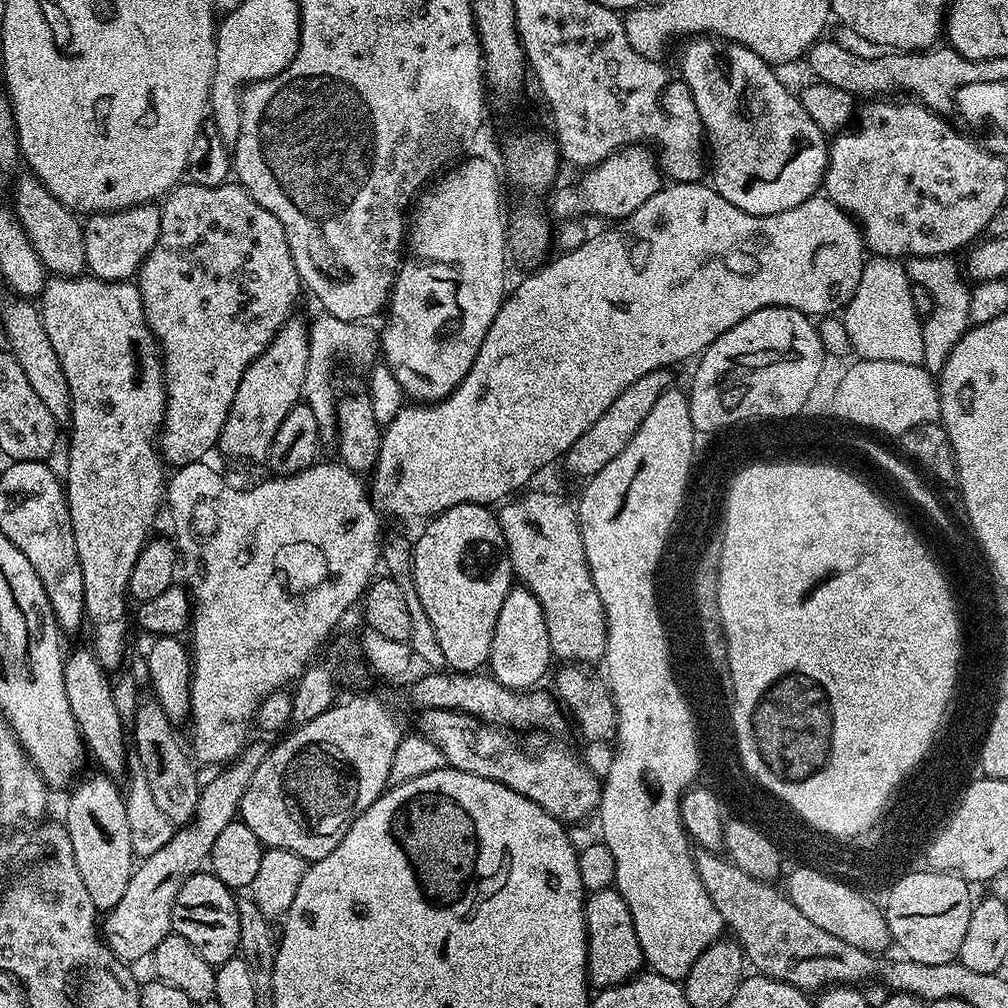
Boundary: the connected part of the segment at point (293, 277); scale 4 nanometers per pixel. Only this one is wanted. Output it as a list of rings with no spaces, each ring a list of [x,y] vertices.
[[[191,182],[181,183],[167,193],[160,217],[162,226],[158,234],[158,242],[154,242],[154,246],[148,251],[148,255],[144,257],[138,269],[138,287],[144,303],[144,317],[148,319],[148,329],[156,338],[164,365],[166,407],[164,422],[158,432],[158,448],[169,465],[199,464],[207,457],[204,455],[211,448],[213,451],[219,445],[222,426],[234,402],[234,394],[238,394],[238,382],[242,382],[242,374],[246,374],[250,362],[258,358],[258,354],[268,349],[268,343],[275,338],[281,326],[293,315],[292,307],[295,306],[300,292],[302,293],[302,285],[298,270],[294,266],[294,258],[290,254],[290,246],[286,242],[286,230],[282,230],[282,222],[278,222],[278,218],[274,218],[270,210],[258,206],[258,202],[254,202],[251,194],[245,188],[241,188],[239,183],[225,182],[217,188],[198,186]]]

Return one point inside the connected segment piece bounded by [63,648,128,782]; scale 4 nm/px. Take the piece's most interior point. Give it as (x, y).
(90, 694)

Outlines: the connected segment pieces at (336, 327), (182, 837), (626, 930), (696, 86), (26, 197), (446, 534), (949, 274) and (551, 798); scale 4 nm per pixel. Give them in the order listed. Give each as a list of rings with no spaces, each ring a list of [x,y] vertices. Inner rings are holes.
[[[325,312],[319,315],[309,327],[310,358],[307,359],[302,398],[312,409],[314,418],[318,418],[321,431],[328,434],[337,427],[338,393],[334,390],[334,362],[338,356],[350,356],[352,363],[369,367],[375,363],[380,347],[378,332],[372,328],[373,325],[335,318]]]
[[[256,744],[245,747],[235,762],[227,765],[209,784],[200,789],[198,806],[192,816],[192,823],[179,827],[169,843],[149,856],[143,857],[135,865],[130,886],[122,902],[107,913],[102,920],[102,939],[119,960],[133,962],[151,957],[158,942],[170,935],[174,901],[187,878],[201,871],[209,861],[210,852],[222,830],[237,819],[240,803],[258,770],[264,761],[266,748]]]
[[[615,887],[587,893],[584,921],[588,927],[588,983],[593,989],[613,988],[641,975],[646,961],[638,942],[638,930],[634,930],[630,906],[626,906]]]
[[[703,35],[689,39],[685,44],[688,45],[680,56],[678,76],[686,82],[704,123],[706,144],[710,149],[711,183],[716,192],[722,194],[726,202],[738,206],[738,210],[755,216],[785,212],[817,195],[828,168],[829,141],[814,118],[810,118],[800,105],[799,95],[776,77],[777,69],[754,54],[754,50],[732,40]]]
[[[22,176],[15,181],[17,184],[12,192],[10,207],[18,222],[22,222],[22,230],[26,230],[38,258],[49,273],[60,276],[81,275],[86,268],[84,225],[81,217],[62,202],[58,202],[58,198],[54,198],[54,194],[50,194],[50,190],[46,190],[44,183],[35,176]]]
[[[459,504],[448,508],[439,516],[429,519],[424,528],[424,533],[417,540],[414,540],[412,548],[412,578],[416,586],[417,594],[421,598],[422,606],[426,617],[434,626],[435,637],[438,638],[438,645],[446,656],[446,664],[453,673],[457,672],[479,672],[488,664],[488,655],[494,642],[494,626],[498,622],[498,610],[502,610],[502,602],[506,602],[506,594],[514,587],[514,573],[512,560],[508,557],[508,544],[504,541],[504,531],[500,525],[497,513],[491,507],[482,504]]]
[[[948,254],[913,256],[906,264],[911,283],[926,286],[933,299],[932,310],[923,321],[925,356],[922,363],[923,368],[933,374],[939,374],[944,369],[946,358],[950,358],[950,350],[958,346],[962,334],[970,327],[970,288],[969,285],[964,285],[961,265],[959,268],[952,260],[953,257]]]
[[[426,708],[419,713],[419,735],[424,736],[430,742],[434,742],[442,750],[444,763],[449,768],[457,768],[466,774],[478,774],[478,778],[490,778],[542,806],[557,820],[561,822],[584,822],[588,815],[595,813],[600,806],[600,789],[602,780],[595,776],[574,753],[568,748],[559,748],[556,744],[544,744],[541,748],[523,748],[515,740],[511,731],[499,726],[485,724],[477,716],[471,716],[469,712],[461,712],[454,708]]]

